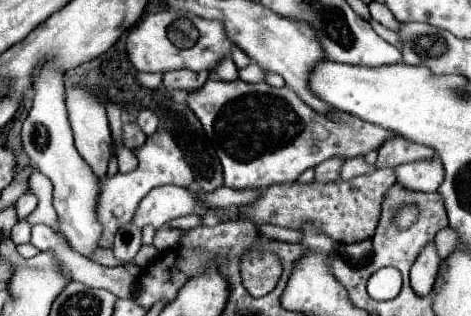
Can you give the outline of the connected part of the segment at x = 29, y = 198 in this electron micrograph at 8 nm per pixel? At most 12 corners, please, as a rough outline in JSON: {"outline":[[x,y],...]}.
{"outline":[[27,191],[17,199],[19,221],[37,207],[37,195]]}

